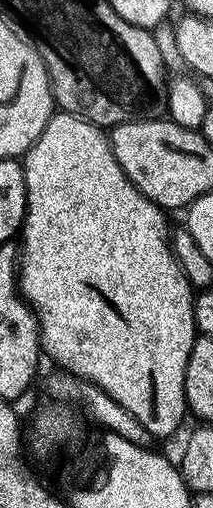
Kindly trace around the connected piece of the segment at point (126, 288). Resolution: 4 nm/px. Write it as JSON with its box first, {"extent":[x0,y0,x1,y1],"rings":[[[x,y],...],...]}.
{"extent":[17,113,197,439],"rings":[[[66,113],[52,114],[51,120],[45,125],[45,129],[37,137],[37,141],[27,150],[26,155],[21,159],[23,172],[25,173],[25,189],[27,190],[27,215],[23,219],[23,229],[21,232],[21,240],[23,239],[23,247],[21,243],[21,254],[17,259],[17,278],[19,281],[19,293],[23,296],[23,300],[31,306],[31,312],[35,315],[35,319],[39,322],[39,333],[41,336],[41,347],[47,355],[55,363],[60,363],[63,367],[68,367],[71,371],[76,371],[88,384],[94,384],[105,392],[109,397],[113,397],[113,401],[117,401],[117,405],[121,405],[121,409],[125,409],[129,413],[133,413],[133,417],[137,417],[137,421],[141,421],[141,425],[147,430],[148,436],[159,439],[167,439],[179,426],[183,423],[183,418],[188,418],[187,398],[185,397],[185,364],[189,361],[189,349],[193,349],[193,341],[197,338],[195,329],[195,318],[193,317],[193,305],[195,304],[196,292],[193,290],[190,281],[183,275],[182,265],[180,265],[177,257],[171,249],[172,228],[167,227],[167,219],[164,208],[158,207],[153,201],[149,201],[149,197],[145,197],[145,193],[141,193],[133,185],[133,181],[129,181],[129,177],[121,169],[121,165],[117,165],[117,157],[113,157],[113,149],[111,148],[111,140],[105,134],[104,128],[96,127],[90,123],[88,119],[82,119],[79,115],[68,115]]]}

